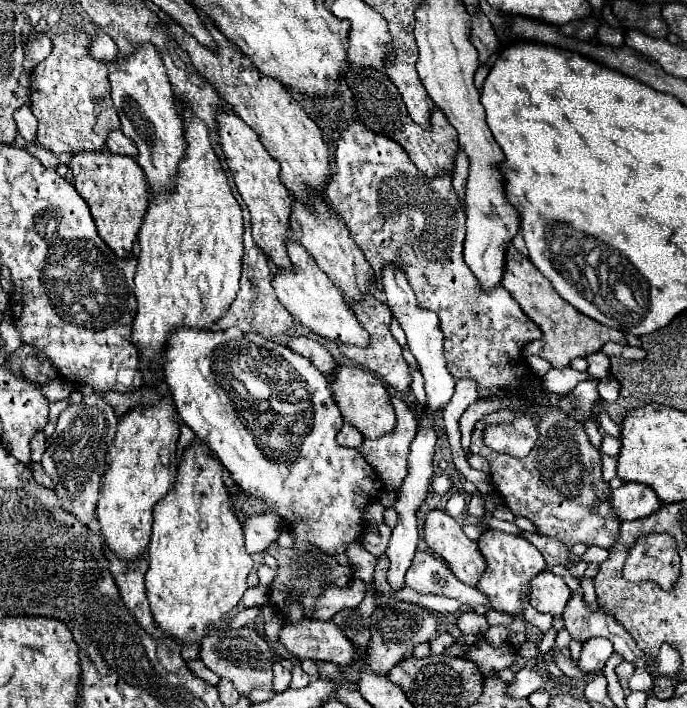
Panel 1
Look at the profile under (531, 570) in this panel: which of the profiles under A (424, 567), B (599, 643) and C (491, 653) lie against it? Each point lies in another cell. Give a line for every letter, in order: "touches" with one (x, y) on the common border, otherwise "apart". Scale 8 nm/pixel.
A: touches (486, 596)
B: apart
C: apart

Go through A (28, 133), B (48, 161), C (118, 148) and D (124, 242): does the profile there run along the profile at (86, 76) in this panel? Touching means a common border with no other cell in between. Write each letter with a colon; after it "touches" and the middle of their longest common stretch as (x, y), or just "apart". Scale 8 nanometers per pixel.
A: touches (37, 123)
B: touches (47, 149)
C: touches (106, 137)
D: touches (87, 151)

